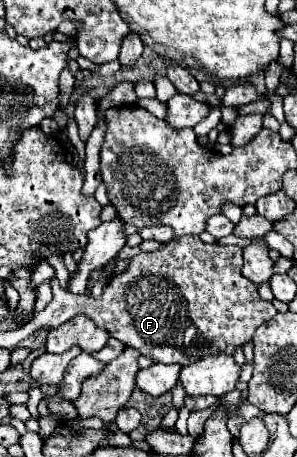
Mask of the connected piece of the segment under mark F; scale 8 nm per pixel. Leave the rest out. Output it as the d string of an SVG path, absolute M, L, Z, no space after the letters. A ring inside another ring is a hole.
M198 235L178 237L178 239L172 239L170 243L164 243L158 251L141 252L139 255L133 257L129 267L123 273L120 273L120 275L116 275L116 277L104 287L104 293L102 293L100 299L92 299L92 297L87 297L86 295L72 294L63 290L55 277L52 278L51 288L53 299L48 305L46 305L44 311L40 311L40 313L34 315L32 325L34 325L34 331L40 329L40 327L52 327L52 329L54 329L54 327L66 323L68 319L72 319L74 315L82 313L82 315L90 317L98 327L106 329L112 337L116 337L118 341L122 341L124 345L134 347L136 351L140 351L140 353L142 353L144 357L148 357L152 363L178 363L178 365L188 365L188 363L192 363L192 361L196 361L196 359L202 359L202 357L206 357L206 355L214 355L214 353L232 353L232 355L234 355L244 343L248 343L248 341L252 339L254 331L256 331L262 323L270 321L270 319L276 315L274 305L272 305L270 301L260 299L260 295L258 295L258 291L256 291L256 285L254 285L252 281L246 281L246 277L242 277L242 263L244 263L244 261L242 261L242 249L240 249L240 247L222 247L222 245L218 245L218 243L208 245L208 243L204 243ZM196 337L200 337L200 341L198 341L198 347L196 347L194 355L190 355L190 353L188 353L188 347L190 347L190 343L192 343Z

